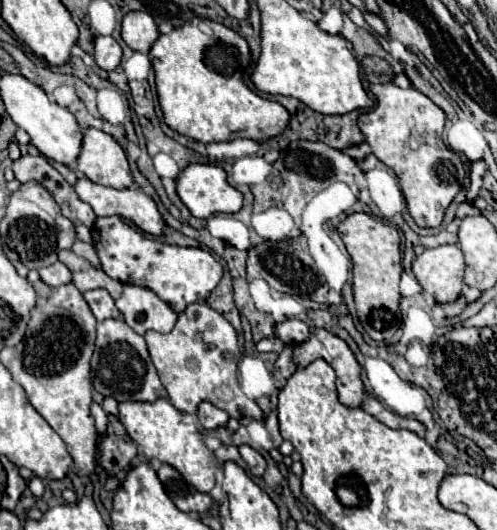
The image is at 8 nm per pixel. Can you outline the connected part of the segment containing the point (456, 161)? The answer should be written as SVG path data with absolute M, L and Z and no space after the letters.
M393 80L369 87L377 103L371 111L359 115L359 129L365 135L373 155L395 171L399 177L403 195L407 199L409 215L419 227L439 227L445 209L461 191L465 179L465 165L461 155L451 151L443 139L445 113L427 95L419 93L415 87L401 89Z

